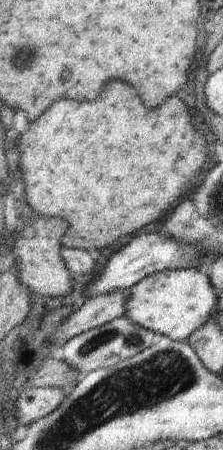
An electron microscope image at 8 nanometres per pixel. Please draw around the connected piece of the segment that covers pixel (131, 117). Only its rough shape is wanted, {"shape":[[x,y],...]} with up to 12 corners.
{"shape":[[109,81],[29,125],[19,176],[96,252],[207,161],[183,99]]}

